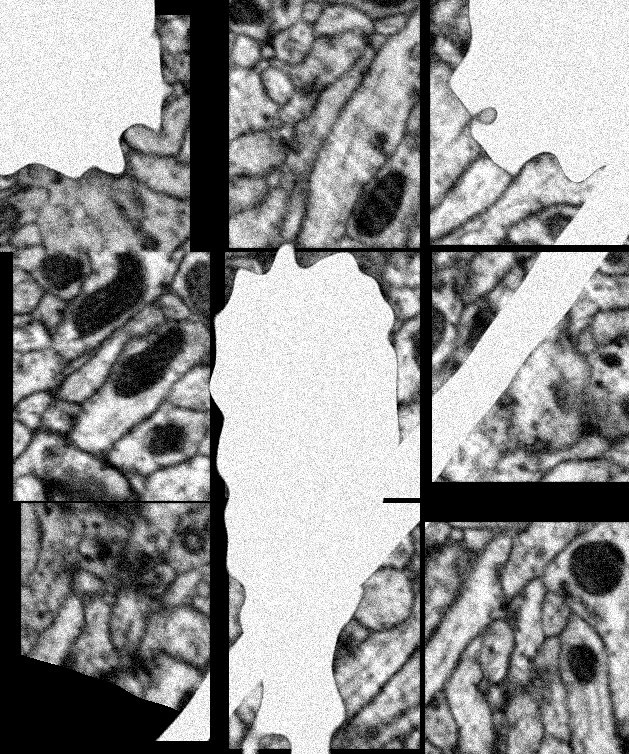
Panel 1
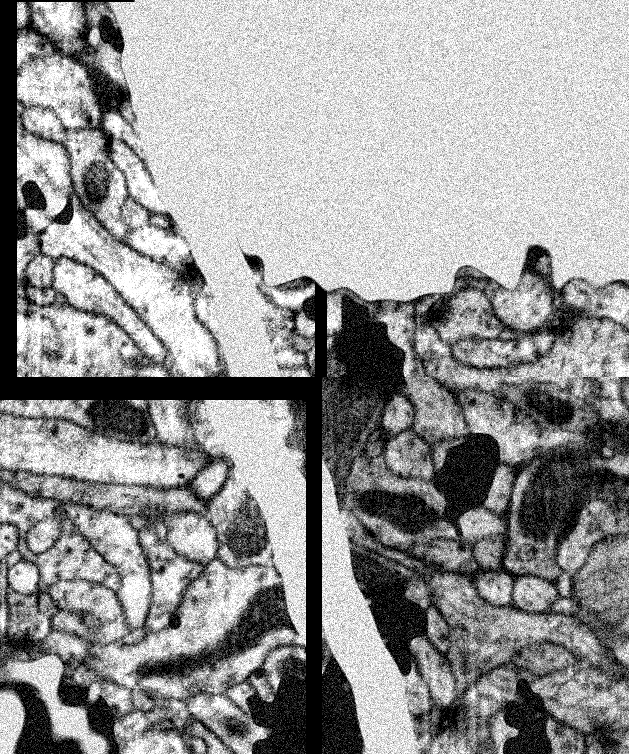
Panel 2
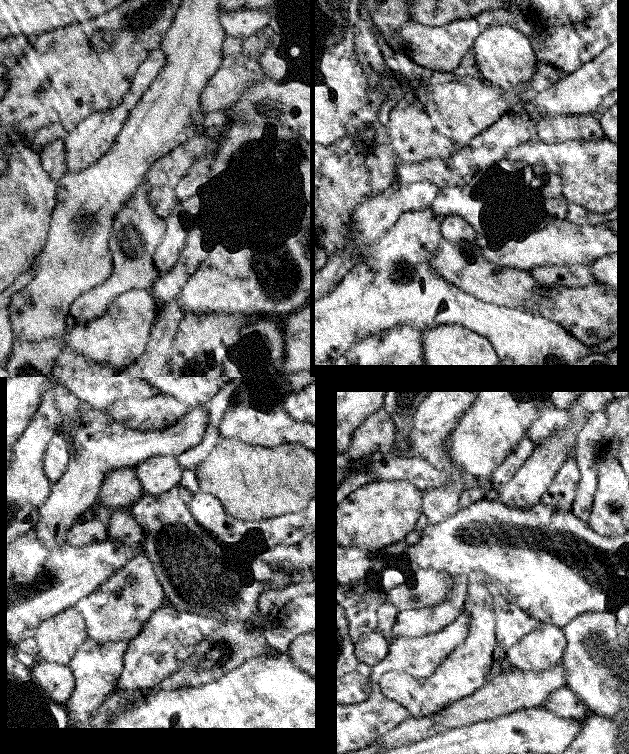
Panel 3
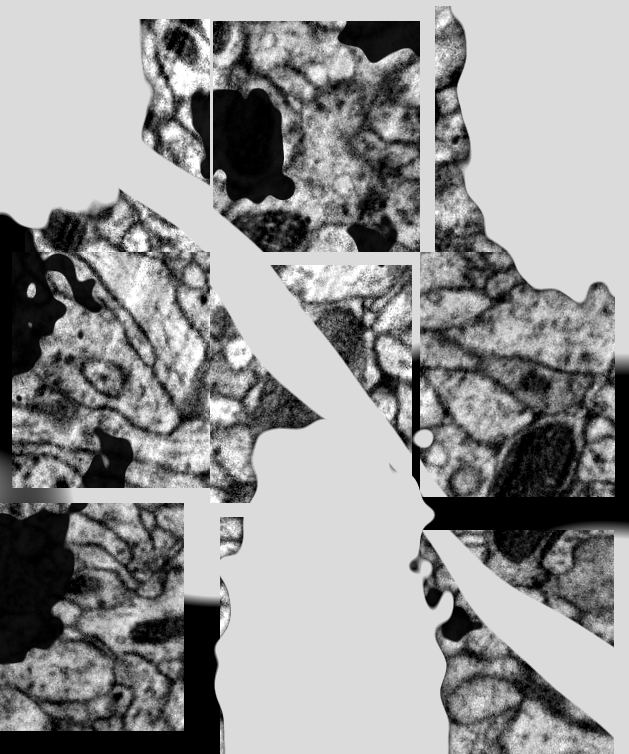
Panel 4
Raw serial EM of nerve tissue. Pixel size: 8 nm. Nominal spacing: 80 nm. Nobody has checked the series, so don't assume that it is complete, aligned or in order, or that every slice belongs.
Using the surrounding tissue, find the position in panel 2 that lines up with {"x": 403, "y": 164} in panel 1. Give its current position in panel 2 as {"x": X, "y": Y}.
{"x": 71, "y": 406}

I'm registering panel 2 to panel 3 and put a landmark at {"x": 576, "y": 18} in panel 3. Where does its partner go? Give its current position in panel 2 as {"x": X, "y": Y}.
{"x": 601, "y": 320}

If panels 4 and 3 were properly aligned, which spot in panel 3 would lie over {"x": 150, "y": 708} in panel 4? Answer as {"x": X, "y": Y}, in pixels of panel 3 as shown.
{"x": 447, "y": 457}

